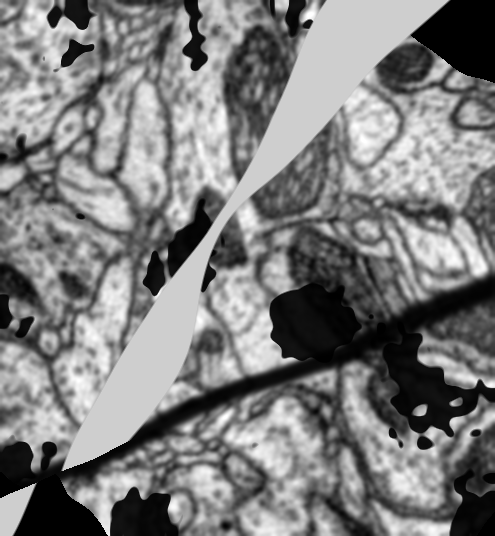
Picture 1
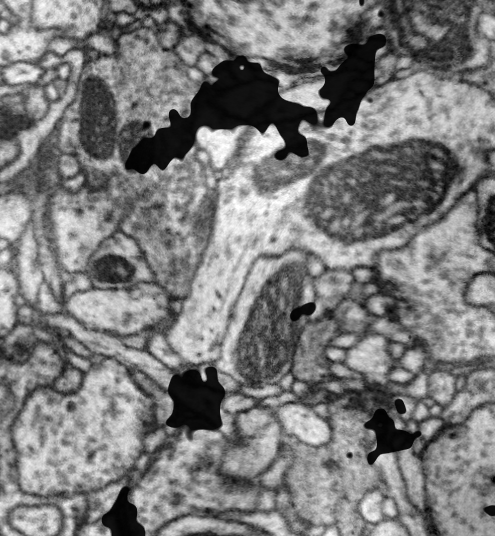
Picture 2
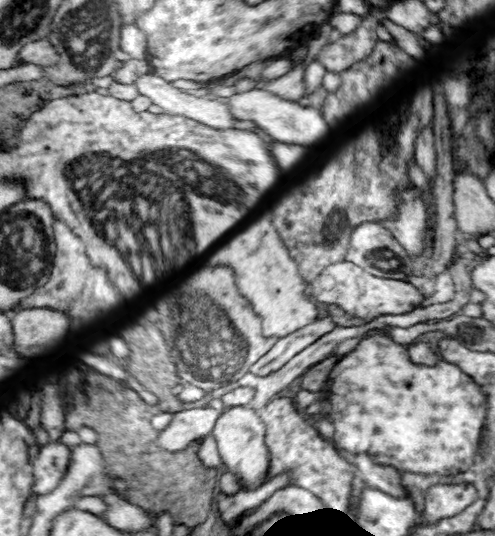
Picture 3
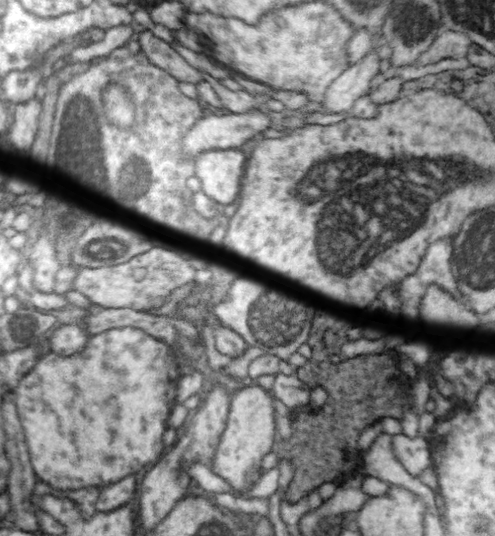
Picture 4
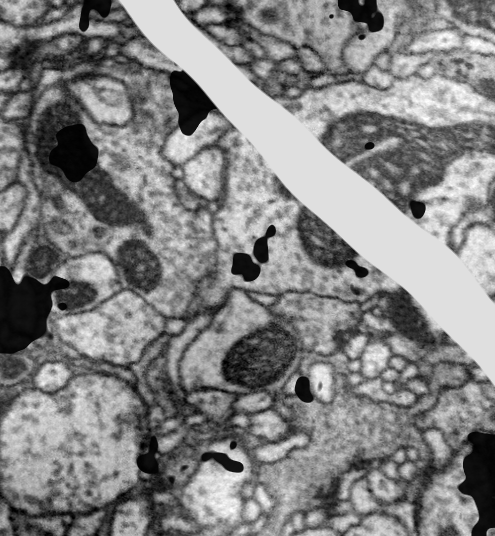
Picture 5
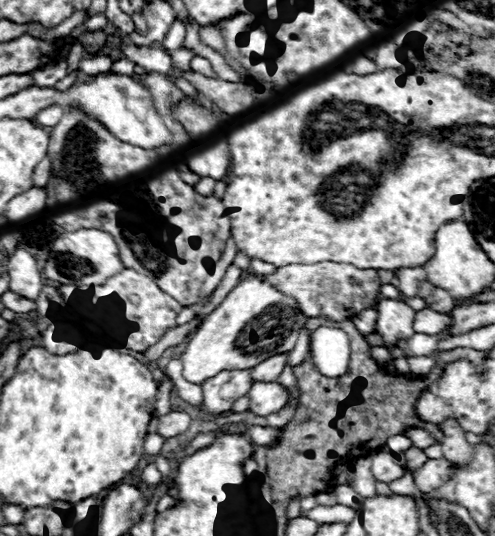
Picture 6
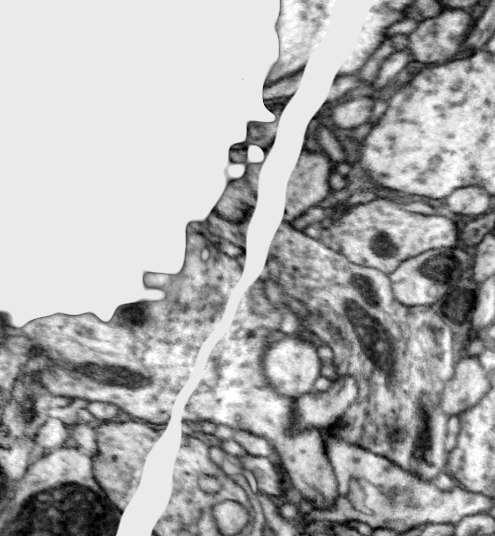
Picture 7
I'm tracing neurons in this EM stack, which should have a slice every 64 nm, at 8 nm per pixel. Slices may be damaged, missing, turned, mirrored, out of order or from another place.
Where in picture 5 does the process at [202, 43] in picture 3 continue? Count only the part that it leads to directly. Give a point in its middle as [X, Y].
[320, 7]

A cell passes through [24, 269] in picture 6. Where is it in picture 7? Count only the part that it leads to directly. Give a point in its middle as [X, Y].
[489, 252]

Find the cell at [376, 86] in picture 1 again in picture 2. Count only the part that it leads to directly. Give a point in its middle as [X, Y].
[429, 277]

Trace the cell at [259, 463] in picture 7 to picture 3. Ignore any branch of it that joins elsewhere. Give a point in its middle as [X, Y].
[335, 57]

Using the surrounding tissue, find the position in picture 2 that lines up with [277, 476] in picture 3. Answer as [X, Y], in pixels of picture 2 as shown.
[197, 501]

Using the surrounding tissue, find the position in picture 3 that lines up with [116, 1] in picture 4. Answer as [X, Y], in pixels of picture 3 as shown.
[408, 6]

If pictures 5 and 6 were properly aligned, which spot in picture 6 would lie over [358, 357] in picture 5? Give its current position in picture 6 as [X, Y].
[372, 328]

